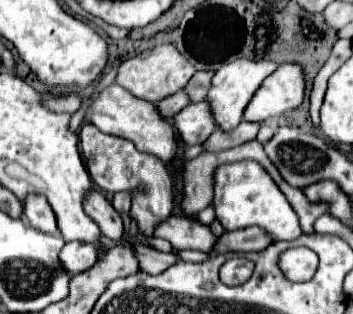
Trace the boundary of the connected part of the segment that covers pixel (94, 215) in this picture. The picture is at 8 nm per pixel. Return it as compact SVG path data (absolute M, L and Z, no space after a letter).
M89 189L85 195L85 213L99 225L101 233L111 241L121 241L125 237L121 215L113 209L111 201L99 189Z

